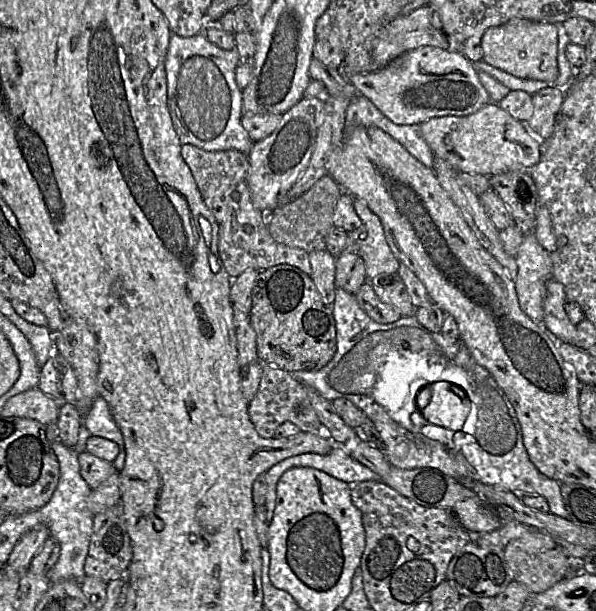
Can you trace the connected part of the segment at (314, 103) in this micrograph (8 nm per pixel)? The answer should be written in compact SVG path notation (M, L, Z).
M324 97L302 98L282 114L277 127L270 135L260 141L254 142L251 151L247 155L249 162L247 183L254 207L265 215L271 213L284 203L284 195L306 169L315 147L317 132L322 123L323 115Z

